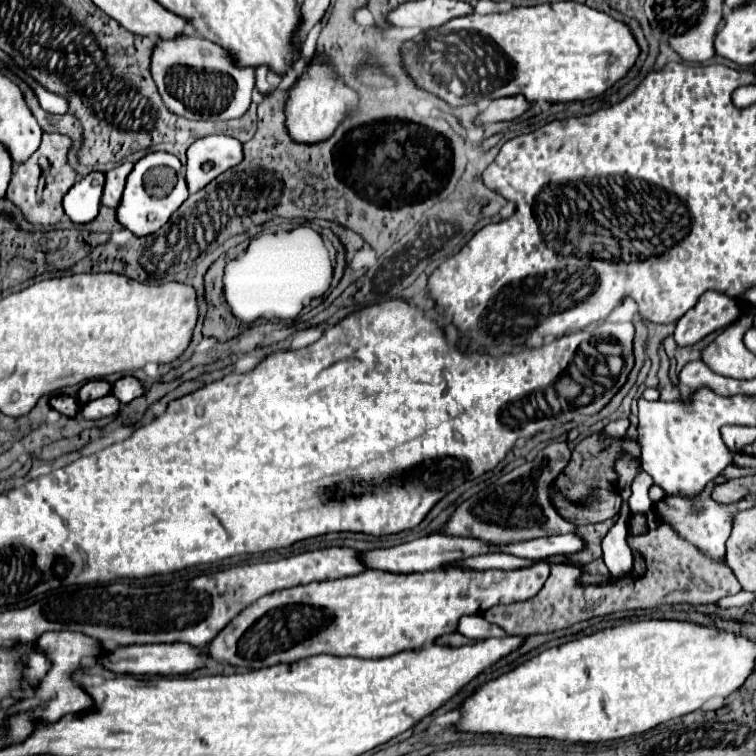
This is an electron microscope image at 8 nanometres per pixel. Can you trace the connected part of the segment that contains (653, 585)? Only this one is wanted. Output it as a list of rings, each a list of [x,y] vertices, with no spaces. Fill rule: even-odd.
[[[661,523],[658,529],[650,529],[644,535],[634,536],[628,533],[627,541],[634,553],[634,567],[624,577],[624,583],[578,587],[574,579],[580,575],[580,571],[572,569],[570,565],[556,565],[550,569],[550,577],[536,597],[524,603],[494,605],[484,613],[484,619],[500,625],[510,635],[524,637],[530,633],[536,635],[536,633],[566,629],[574,623],[618,611],[652,609],[652,607],[676,605],[676,603],[706,605],[726,595],[736,595],[740,591],[740,583],[736,575],[724,561],[714,561],[706,557],[702,551],[690,545],[690,541],[680,537],[670,523]],[[630,577],[640,577],[640,579],[630,579]]]

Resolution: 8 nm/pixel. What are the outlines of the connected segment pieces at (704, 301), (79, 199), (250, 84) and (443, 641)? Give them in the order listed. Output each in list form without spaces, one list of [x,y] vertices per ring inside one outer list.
[[[708,291],[700,297],[698,305],[692,307],[676,323],[674,339],[682,347],[694,345],[706,335],[730,325],[738,317],[738,313],[740,313],[740,305],[734,299],[722,293]]]
[[[94,171],[78,181],[64,197],[64,211],[74,223],[90,223],[96,219],[104,191],[104,173]]]
[[[182,33],[174,39],[156,39],[150,73],[166,109],[190,121],[228,121],[242,117],[250,107],[256,81],[252,67],[236,67],[228,53],[222,53],[216,43],[196,37],[194,33]]]
[[[452,633],[452,635],[444,635],[440,639],[436,639],[438,645],[444,645],[444,647],[460,647],[460,645],[468,645],[468,643],[476,643],[476,641],[470,641],[468,637],[460,635],[460,633]]]

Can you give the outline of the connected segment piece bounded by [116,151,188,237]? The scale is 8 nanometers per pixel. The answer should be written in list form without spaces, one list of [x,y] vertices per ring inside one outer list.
[[[164,151],[148,153],[146,157],[142,157],[142,159],[134,165],[132,173],[128,175],[126,189],[124,189],[124,197],[122,197],[120,207],[118,207],[118,215],[116,215],[118,221],[120,221],[126,229],[130,229],[134,235],[138,235],[138,237],[144,237],[144,235],[154,233],[156,229],[160,229],[160,227],[170,219],[170,215],[188,199],[188,187],[186,187],[184,179],[180,179],[180,183],[178,183],[166,197],[152,197],[152,195],[146,193],[142,177],[144,177],[144,173],[146,173],[150,167],[158,167],[158,165],[168,165],[168,167],[174,167],[176,171],[180,171],[180,167],[182,167],[182,163],[178,161],[178,157],[174,157],[174,155],[170,155],[170,153],[164,153]]]

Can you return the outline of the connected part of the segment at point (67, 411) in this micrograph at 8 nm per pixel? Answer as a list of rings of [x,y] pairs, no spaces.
[[[58,395],[58,397],[52,397],[50,405],[60,411],[62,415],[68,415],[68,417],[76,417],[78,411],[80,411],[80,403],[78,399],[74,397],[68,397],[68,395]]]

